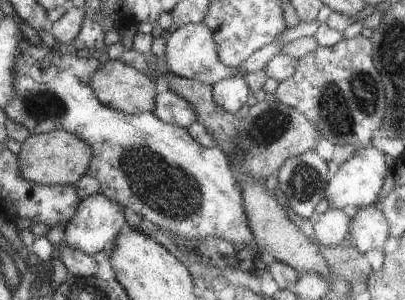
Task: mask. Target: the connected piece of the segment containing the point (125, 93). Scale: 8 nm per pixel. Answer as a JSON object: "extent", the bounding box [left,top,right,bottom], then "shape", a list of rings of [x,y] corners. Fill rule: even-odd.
{"extent":[89,58,160,114],"shape":[[[120,58],[112,61],[104,59],[104,63],[93,75],[89,84],[95,96],[104,105],[131,114],[152,113],[155,110],[160,89],[160,85],[148,73],[133,68],[133,65],[125,64]]]}

